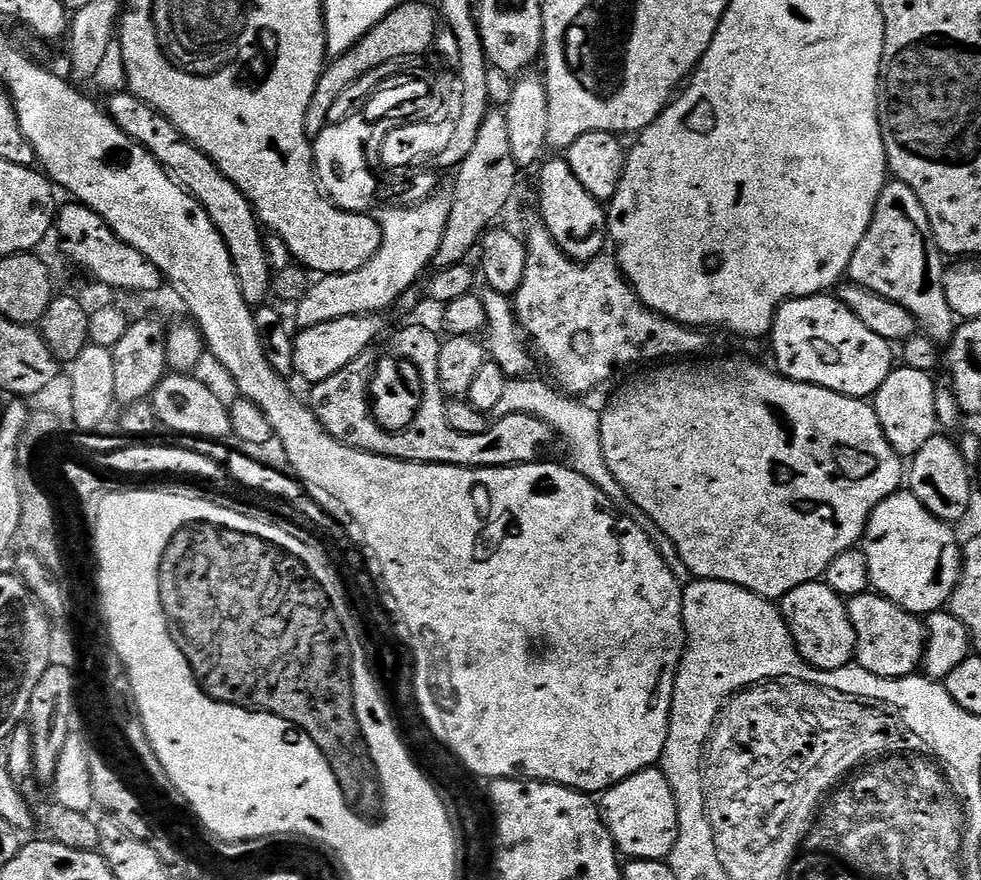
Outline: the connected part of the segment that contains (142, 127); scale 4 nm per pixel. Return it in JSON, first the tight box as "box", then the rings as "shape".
{"box":[107,90,270,306],"shape":[[[127,90],[109,95],[107,100],[108,117],[134,143],[141,144],[168,171],[168,175],[208,211],[214,226],[226,242],[226,250],[230,250],[232,265],[246,302],[250,306],[263,305],[267,301],[264,299],[270,296],[270,269],[266,240],[263,235],[260,237],[262,228],[252,203],[242,194],[242,190],[238,190],[238,186],[234,186],[234,182],[230,182],[230,178],[226,178],[226,174],[222,174],[222,170],[218,170],[216,163],[202,150],[198,150],[198,146],[191,144],[161,112]]]}

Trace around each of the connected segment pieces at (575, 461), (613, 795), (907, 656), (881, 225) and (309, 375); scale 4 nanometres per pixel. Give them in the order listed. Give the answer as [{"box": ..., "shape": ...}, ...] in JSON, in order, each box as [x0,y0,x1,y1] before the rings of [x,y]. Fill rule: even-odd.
[{"box":[490,376,693,586],"shape":[[[529,376],[525,378],[509,379],[505,392],[501,395],[501,400],[494,406],[494,410],[490,413],[491,417],[501,420],[509,417],[510,414],[526,413],[531,417],[538,418],[540,421],[546,422],[555,430],[559,441],[566,446],[568,452],[567,460],[569,465],[576,472],[582,474],[584,478],[591,482],[592,485],[598,486],[600,490],[612,502],[617,509],[624,513],[624,516],[630,518],[640,530],[653,542],[655,548],[662,554],[663,561],[666,566],[670,567],[674,578],[682,586],[690,584],[693,580],[693,574],[688,566],[682,561],[678,554],[677,547],[670,541],[659,529],[658,524],[622,488],[622,484],[614,478],[611,473],[609,464],[606,462],[605,451],[602,450],[601,436],[601,418],[598,408],[594,408],[581,399],[572,397],[569,393],[562,391],[549,381],[536,380],[536,377]]]},{"box":[598,766,678,861],"shape":[[[653,766],[618,782],[598,800],[600,817],[610,830],[617,853],[634,860],[667,861],[678,838],[678,806],[674,806],[674,794],[666,774]]]},{"box":[847,590,926,678],"shape":[[[872,590],[851,597],[847,606],[856,635],[855,663],[882,678],[911,676],[923,665],[926,624],[919,615],[907,612]]]},{"box":[847,179,958,342],"shape":[[[898,179],[885,184],[870,226],[858,250],[854,250],[854,258],[850,258],[847,279],[874,290],[874,294],[882,294],[882,298],[890,298],[890,302],[898,302],[898,306],[906,306],[921,329],[929,328],[924,330],[936,332],[932,334],[937,341],[947,342],[957,330],[958,317],[946,302],[945,271],[945,257],[934,242],[918,194]]]},{"box":[294,315,384,385],"shape":[[[362,315],[338,318],[334,321],[322,322],[320,325],[300,328],[294,336],[294,372],[301,381],[309,385],[330,378],[330,374],[338,374],[342,366],[350,366],[354,358],[365,355],[368,347],[375,342],[383,330],[384,324],[379,315]]]}]

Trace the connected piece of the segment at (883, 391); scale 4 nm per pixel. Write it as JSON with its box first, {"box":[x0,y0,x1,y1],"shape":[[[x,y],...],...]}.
{"box":[874,366,938,458],"shape":[[[896,366],[893,367],[892,373],[886,378],[886,382],[882,382],[882,386],[875,394],[874,407],[878,414],[878,422],[890,442],[890,446],[901,458],[911,458],[914,454],[918,454],[918,450],[922,450],[922,446],[926,446],[926,442],[930,442],[930,438],[937,435],[936,389],[938,384],[937,381],[932,381],[932,378],[929,373],[922,370]]]}

